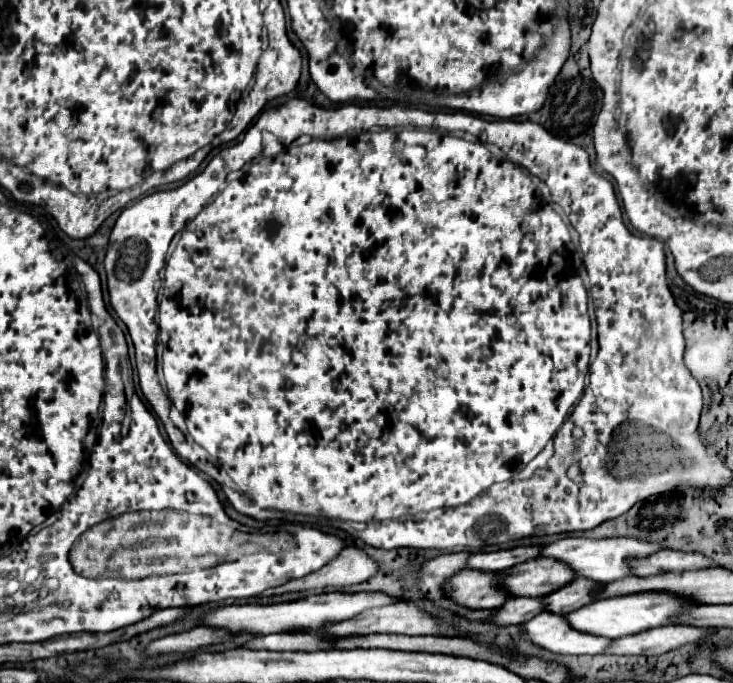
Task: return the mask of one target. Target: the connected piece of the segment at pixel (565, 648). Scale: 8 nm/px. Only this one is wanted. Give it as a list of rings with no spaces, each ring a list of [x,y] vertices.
[[[541,611],[531,621],[527,621],[525,631],[535,645],[545,647],[553,653],[597,655],[597,653],[605,653],[613,643],[611,639],[601,635],[575,631],[567,623],[565,615],[551,613],[551,611]]]

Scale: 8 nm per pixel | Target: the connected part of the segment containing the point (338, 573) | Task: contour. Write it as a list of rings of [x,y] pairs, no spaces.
[[[345,547],[337,559],[327,563],[323,569],[305,575],[301,579],[293,579],[283,587],[275,587],[265,591],[263,595],[277,595],[287,591],[311,591],[311,589],[325,589],[325,587],[347,587],[355,583],[363,583],[379,571],[379,563],[369,557],[359,547]]]

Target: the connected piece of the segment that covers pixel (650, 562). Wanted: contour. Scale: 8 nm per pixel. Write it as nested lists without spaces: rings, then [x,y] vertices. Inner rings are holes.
[[[659,551],[645,561],[631,561],[633,573],[639,577],[647,575],[661,575],[661,573],[683,573],[683,571],[699,571],[699,569],[713,569],[713,563],[705,553],[685,553],[685,551]]]

